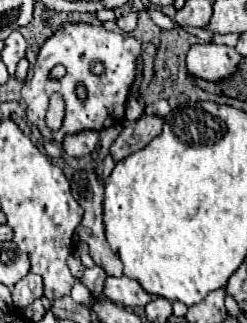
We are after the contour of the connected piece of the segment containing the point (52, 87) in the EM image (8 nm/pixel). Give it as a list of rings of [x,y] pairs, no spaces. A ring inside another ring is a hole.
[[[65,22],[59,30],[53,32],[41,46],[35,64],[29,70],[29,78],[23,82],[21,88],[21,98],[27,106],[27,120],[35,124],[43,138],[47,140],[57,140],[65,134],[77,134],[83,130],[101,130],[105,126],[121,124],[123,122],[123,110],[129,94],[129,86],[135,80],[135,66],[137,58],[141,56],[141,44],[123,32],[111,32],[103,24],[85,24],[85,22]],[[95,60],[101,60],[105,64],[105,74],[103,76],[93,76],[91,74],[91,64]],[[63,64],[67,68],[67,74],[63,78],[49,78],[49,72],[57,66]],[[85,84],[87,86],[87,100],[81,102],[75,96],[75,86]],[[53,92],[59,92],[65,100],[65,120],[63,126],[53,132],[45,124],[45,112],[47,112],[47,102]]]

